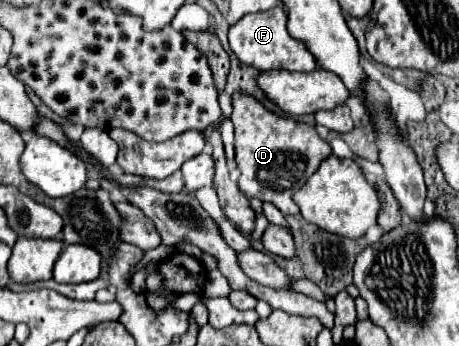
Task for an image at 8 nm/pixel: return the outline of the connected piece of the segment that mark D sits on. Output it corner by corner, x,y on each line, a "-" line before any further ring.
241,92
233,94
231,122
235,126
235,160
241,172
239,190
261,202
273,202
283,214
297,214
299,206
293,202
293,194
331,154
331,146
319,138
313,126
277,116
259,100

